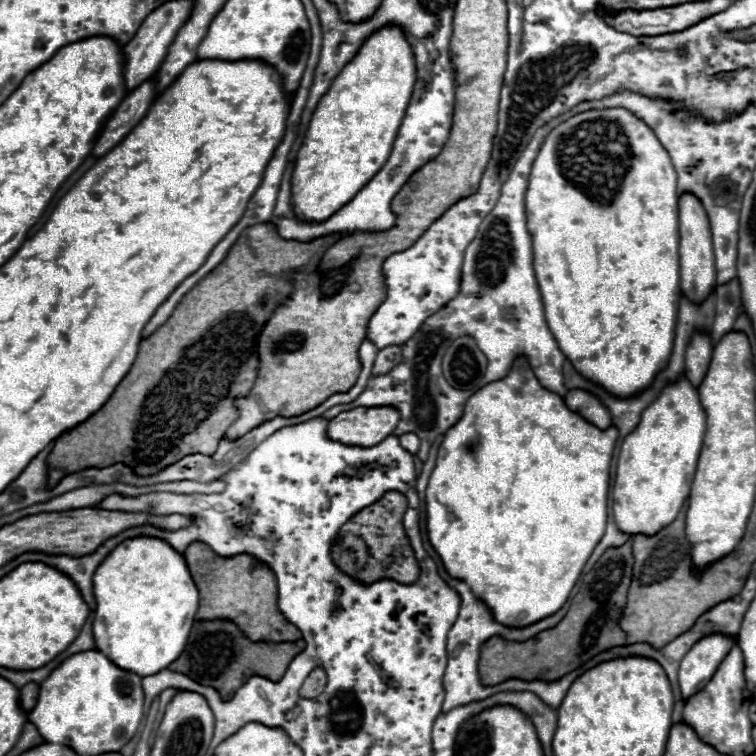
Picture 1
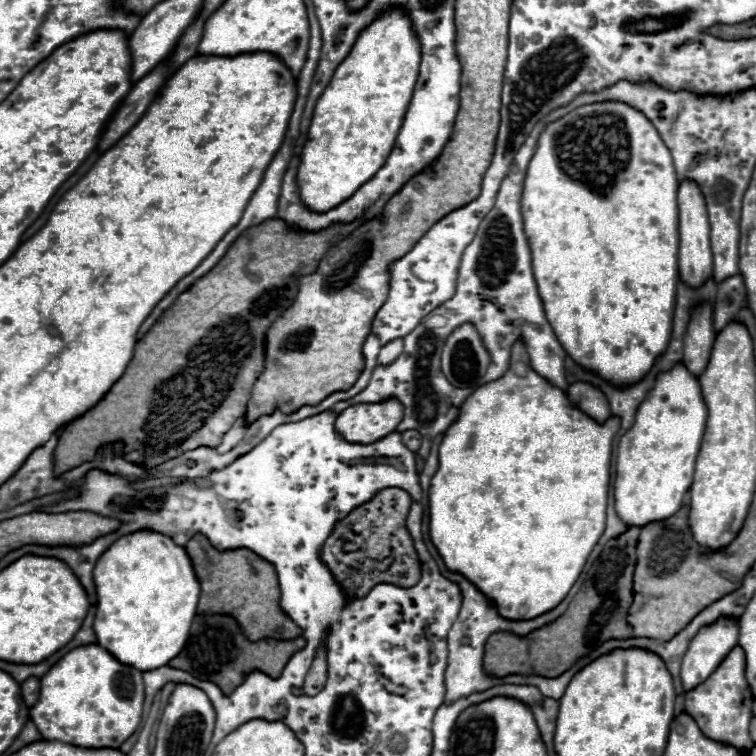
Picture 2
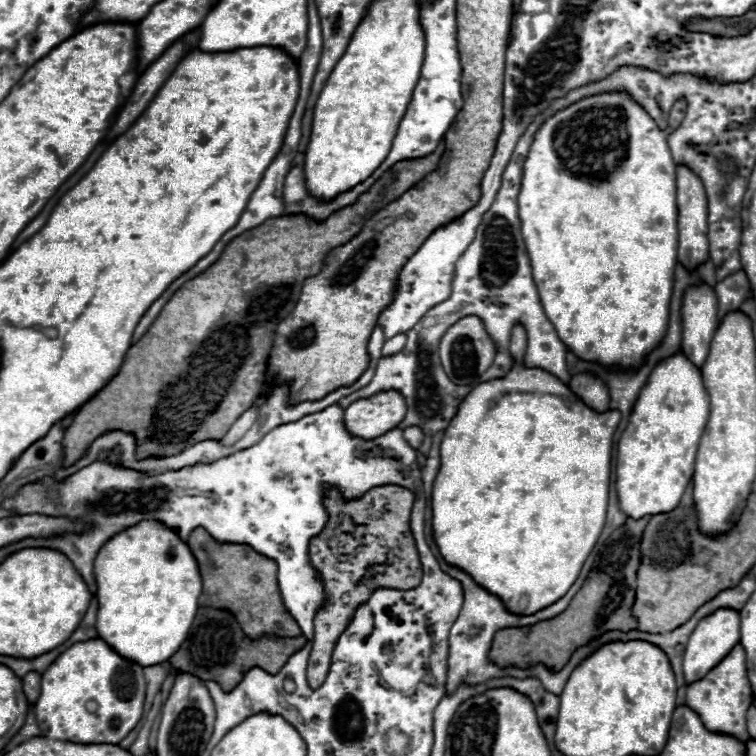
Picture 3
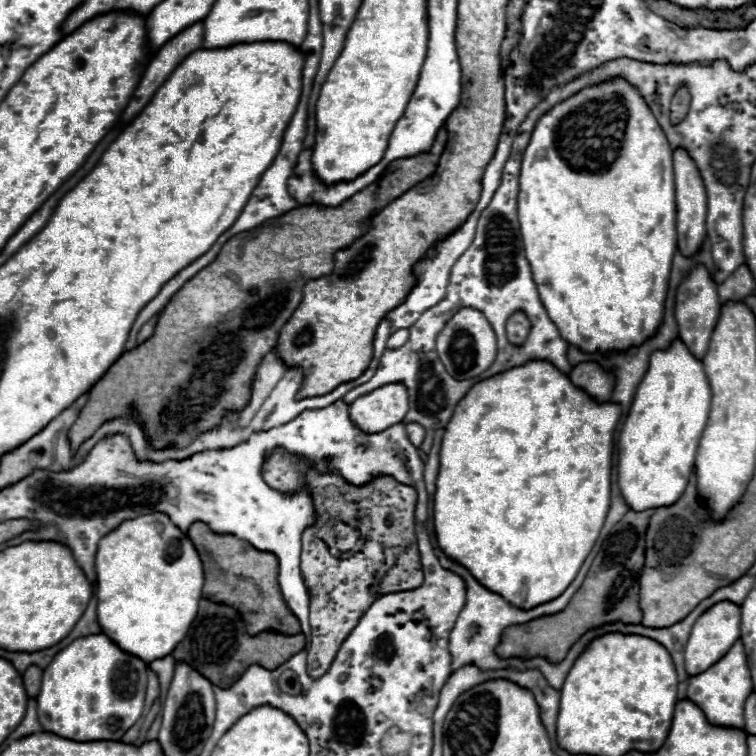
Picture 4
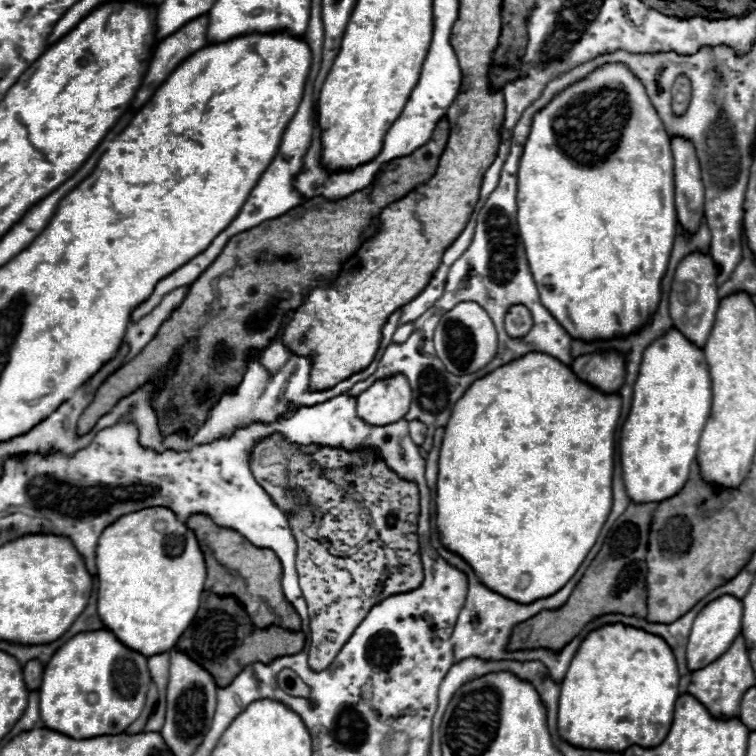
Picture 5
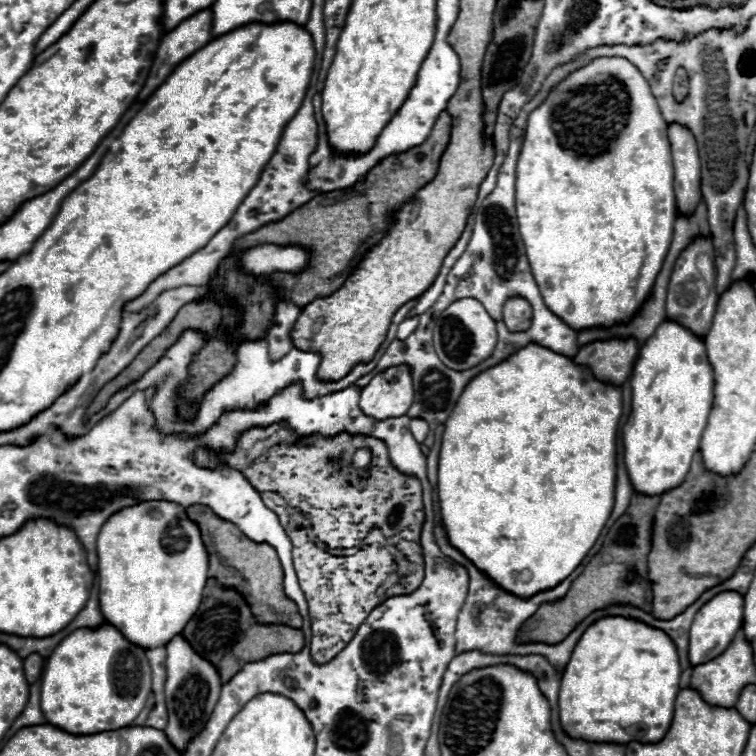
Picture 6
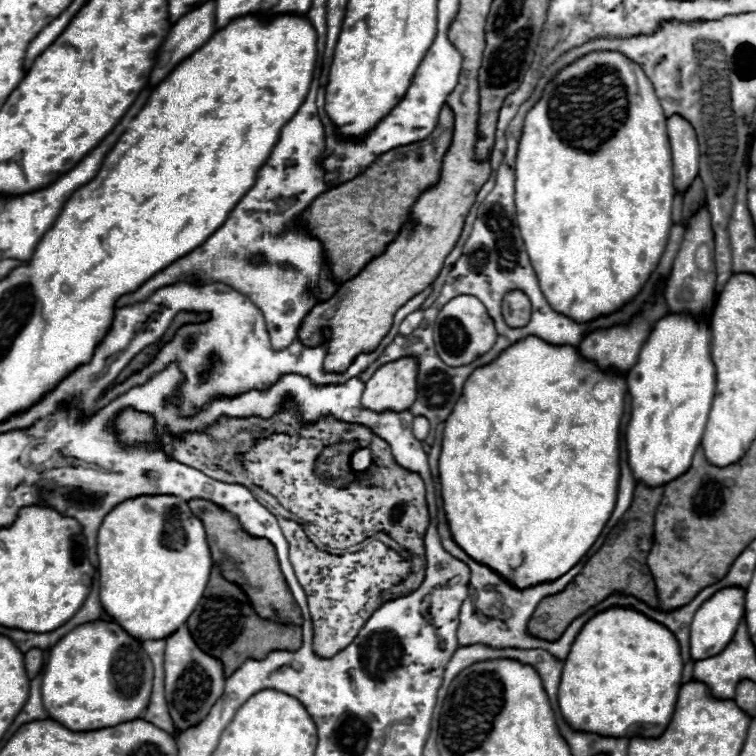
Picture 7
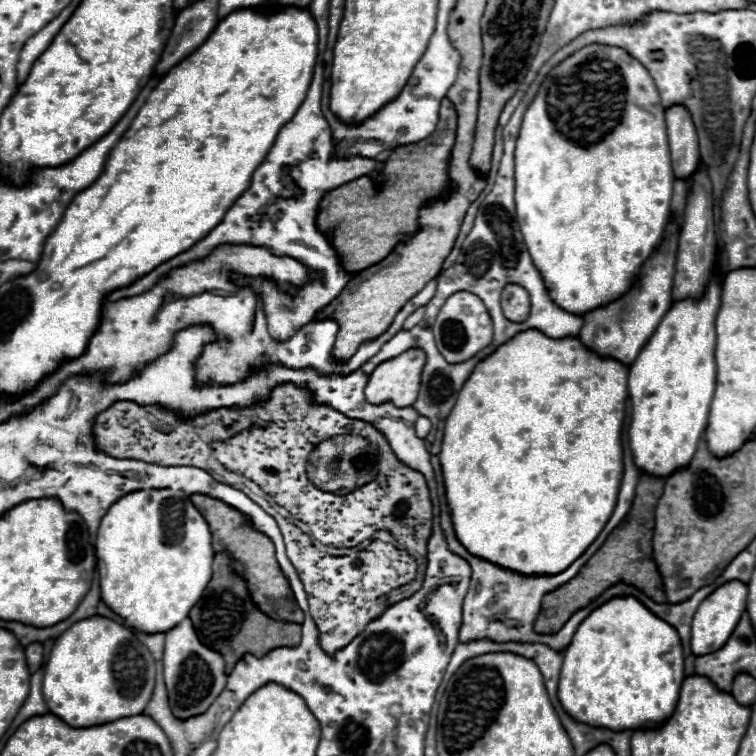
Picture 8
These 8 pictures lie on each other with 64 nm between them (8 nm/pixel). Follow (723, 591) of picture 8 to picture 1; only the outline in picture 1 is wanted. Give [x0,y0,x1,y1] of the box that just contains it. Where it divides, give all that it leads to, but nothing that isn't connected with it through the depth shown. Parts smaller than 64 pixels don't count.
[678,634,736,700]

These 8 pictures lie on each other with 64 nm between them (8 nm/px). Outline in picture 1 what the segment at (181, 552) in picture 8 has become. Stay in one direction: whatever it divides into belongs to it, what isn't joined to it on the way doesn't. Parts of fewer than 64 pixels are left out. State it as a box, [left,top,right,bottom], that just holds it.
[94,536,198,676]

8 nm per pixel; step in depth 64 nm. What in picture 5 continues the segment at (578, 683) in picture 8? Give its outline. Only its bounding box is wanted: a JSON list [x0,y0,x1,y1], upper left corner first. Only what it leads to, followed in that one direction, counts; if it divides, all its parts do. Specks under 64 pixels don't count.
[558,624,678,748]

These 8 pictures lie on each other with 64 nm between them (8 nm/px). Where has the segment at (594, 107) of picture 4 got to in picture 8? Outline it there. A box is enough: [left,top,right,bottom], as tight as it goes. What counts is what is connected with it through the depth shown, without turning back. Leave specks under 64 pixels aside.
[514,44,672,312]

